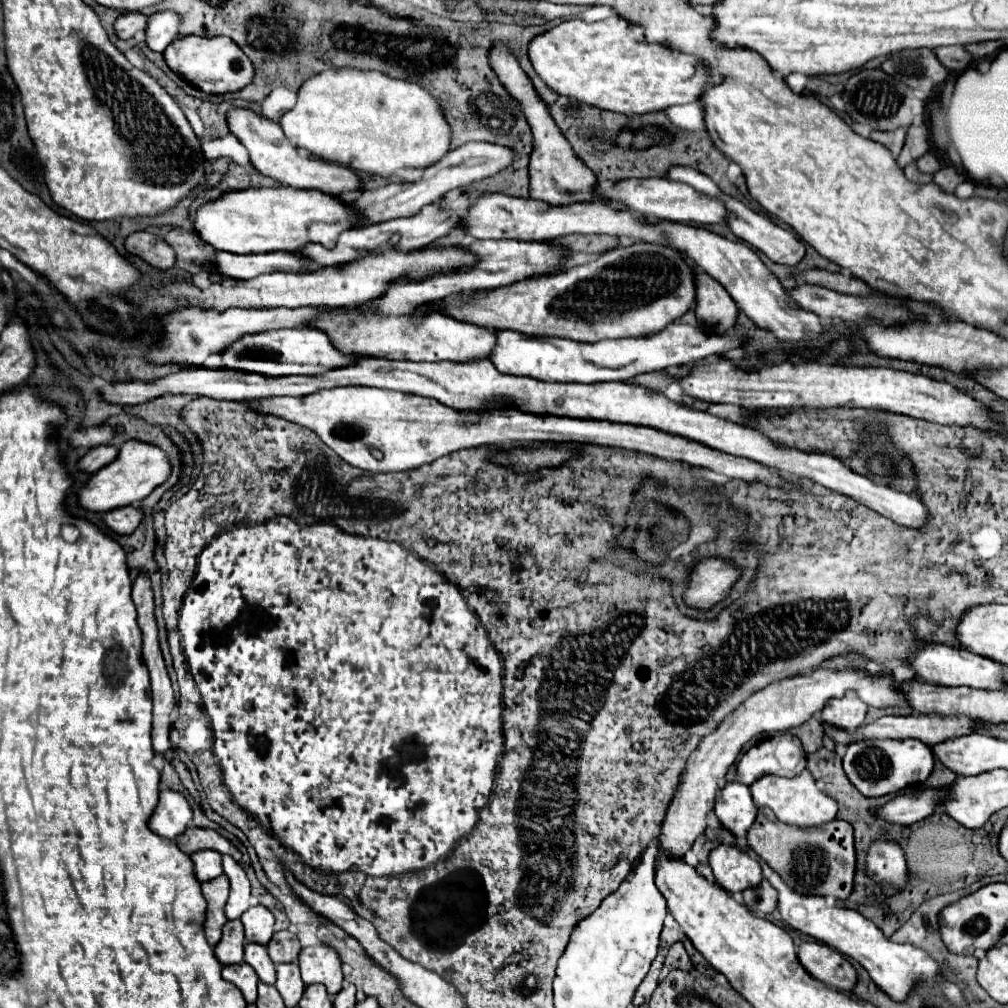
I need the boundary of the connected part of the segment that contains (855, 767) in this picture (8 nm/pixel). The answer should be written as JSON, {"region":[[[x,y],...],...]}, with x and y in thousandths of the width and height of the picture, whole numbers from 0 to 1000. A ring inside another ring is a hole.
{"region":[[[854,733],[840,741],[836,751],[836,763],[842,775],[858,791],[876,791],[890,787],[902,779],[916,777],[926,763],[926,745],[910,733]],[[866,737],[866,739],[860,739]]]}

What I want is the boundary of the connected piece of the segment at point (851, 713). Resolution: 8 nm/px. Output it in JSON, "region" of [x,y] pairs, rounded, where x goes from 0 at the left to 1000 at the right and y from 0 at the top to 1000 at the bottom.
{"region":[[[840,688],[836,693],[822,693],[816,705],[813,707],[813,715],[828,723],[846,725],[854,721],[858,707],[860,707],[860,701],[856,699],[856,695],[850,693],[848,688]]]}

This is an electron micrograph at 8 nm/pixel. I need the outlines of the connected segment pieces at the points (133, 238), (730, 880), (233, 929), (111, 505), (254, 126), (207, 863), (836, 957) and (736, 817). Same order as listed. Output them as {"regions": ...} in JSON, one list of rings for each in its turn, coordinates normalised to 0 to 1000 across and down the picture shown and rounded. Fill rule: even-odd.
{"regions":[[[[146,229],[130,231],[124,237],[124,247],[126,247],[126,251],[140,255],[150,265],[160,267],[160,269],[170,267],[174,263],[172,247],[160,235],[156,235],[152,231],[146,231]]],[[[729,838],[709,840],[703,846],[703,858],[719,884],[737,884],[741,880],[753,878],[757,872],[753,852],[737,846]]],[[[235,912],[235,914],[225,914],[221,918],[221,930],[211,943],[219,957],[235,957],[241,953],[241,938],[243,938],[241,918]]],[[[124,438],[118,443],[114,457],[90,471],[90,475],[76,487],[76,499],[78,503],[92,509],[104,509],[116,503],[126,503],[134,497],[144,495],[156,481],[160,481],[168,473],[168,469],[170,461],[166,457],[166,451],[158,443],[142,438]]],[[[229,108],[225,118],[227,118],[229,132],[235,134],[237,140],[245,146],[251,166],[259,174],[265,174],[275,180],[283,180],[287,186],[293,188],[314,188],[330,195],[338,195],[340,191],[358,191],[364,188],[364,182],[354,174],[354,170],[346,166],[324,162],[311,156],[299,156],[275,122],[251,112],[249,108]]],[[[193,844],[188,850],[191,854],[191,868],[199,876],[209,874],[221,866],[219,846],[215,846],[215,844]]],[[[809,934],[797,936],[793,941],[793,953],[807,969],[826,981],[844,983],[846,975],[850,975],[850,963],[846,969],[846,957],[842,951],[822,938]]],[[[727,775],[727,777],[721,777],[711,787],[711,797],[707,805],[715,814],[715,818],[723,822],[727,830],[733,832],[733,836],[737,836],[743,820],[749,814],[751,799],[747,797],[743,781],[739,781],[733,775]]]]}

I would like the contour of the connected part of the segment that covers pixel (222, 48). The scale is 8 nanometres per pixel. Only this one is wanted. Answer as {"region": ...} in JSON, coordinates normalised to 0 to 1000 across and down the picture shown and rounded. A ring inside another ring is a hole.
{"region":[[[197,35],[178,37],[170,45],[166,45],[162,57],[172,72],[180,74],[186,82],[193,84],[205,94],[233,92],[243,84],[247,84],[247,80],[251,78],[249,61],[225,37],[197,37]]]}

